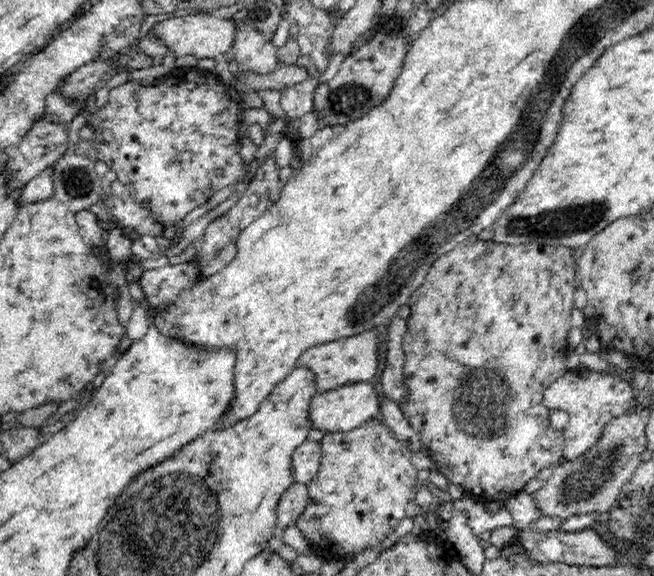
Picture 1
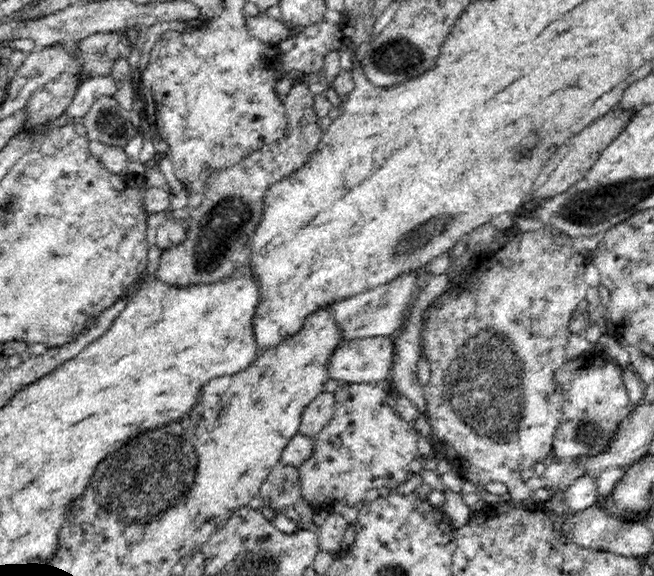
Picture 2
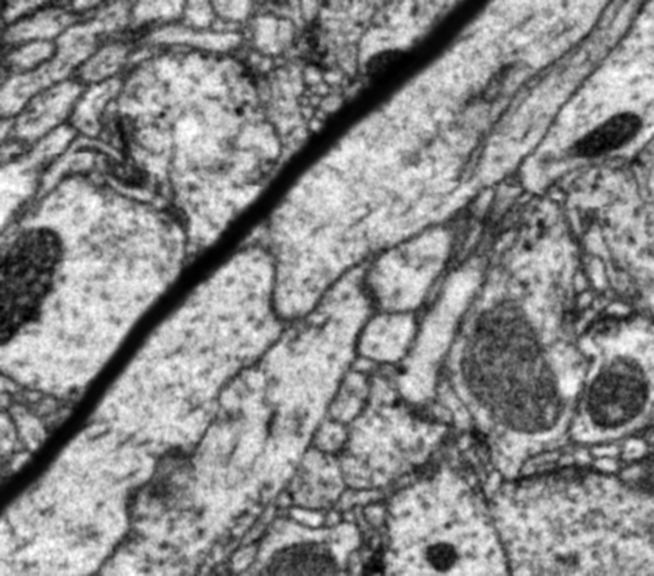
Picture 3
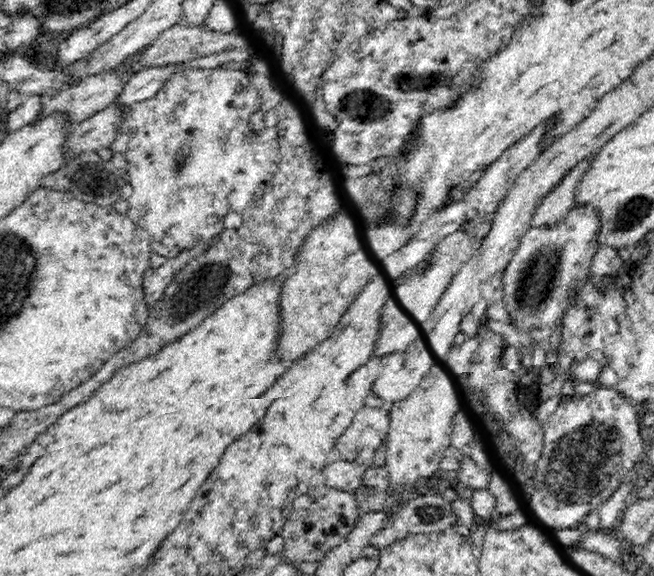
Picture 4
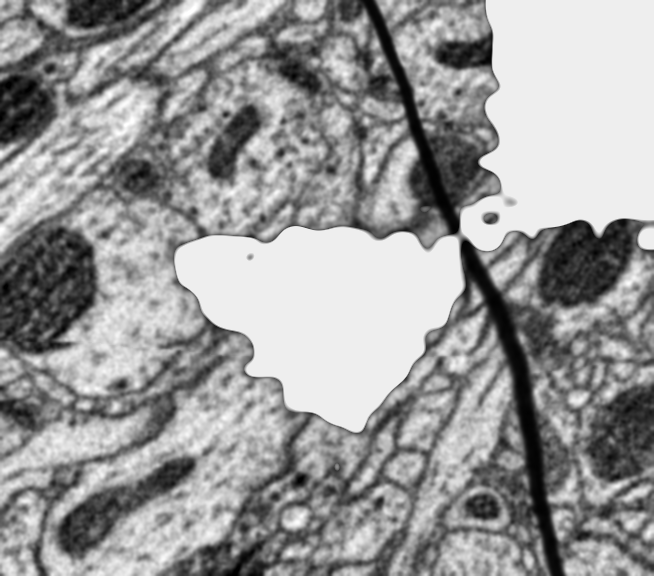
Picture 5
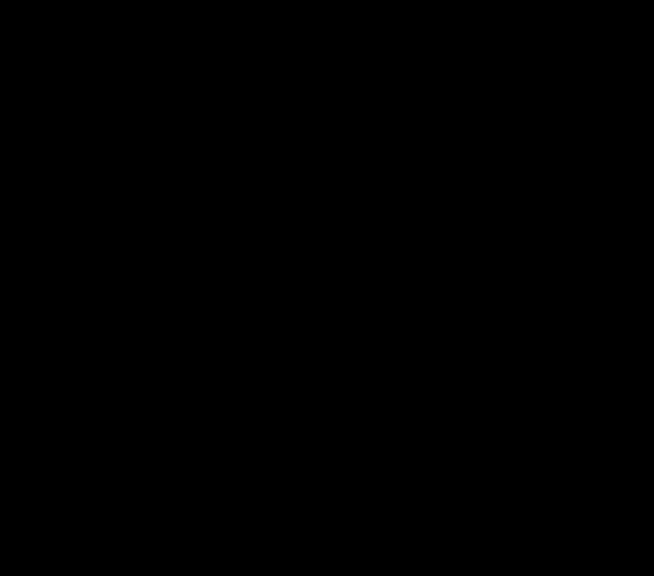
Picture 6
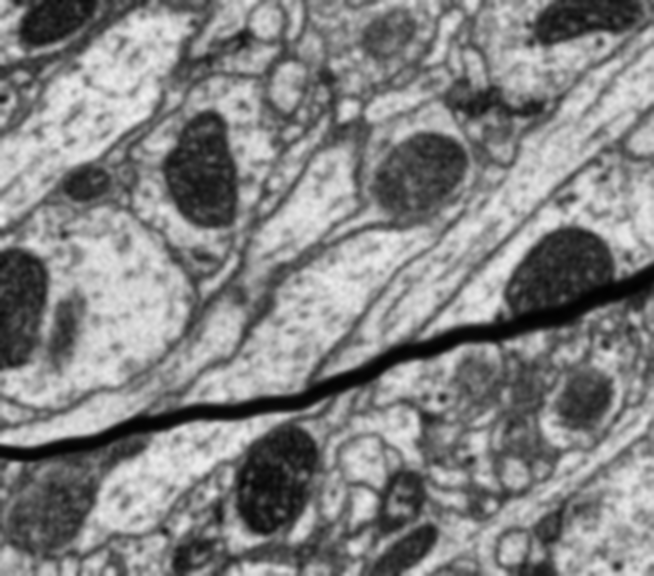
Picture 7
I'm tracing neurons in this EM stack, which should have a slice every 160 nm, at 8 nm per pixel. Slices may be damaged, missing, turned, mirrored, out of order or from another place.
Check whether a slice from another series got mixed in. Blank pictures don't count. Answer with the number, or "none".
none

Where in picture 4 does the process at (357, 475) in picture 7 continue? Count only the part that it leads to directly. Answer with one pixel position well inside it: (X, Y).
(343, 475)

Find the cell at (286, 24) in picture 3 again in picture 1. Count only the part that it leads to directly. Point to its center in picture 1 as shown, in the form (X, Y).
(252, 50)

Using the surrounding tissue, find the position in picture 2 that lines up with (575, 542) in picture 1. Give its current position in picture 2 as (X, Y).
(556, 527)

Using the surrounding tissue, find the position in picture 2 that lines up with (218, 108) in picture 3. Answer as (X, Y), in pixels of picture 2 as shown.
(247, 85)

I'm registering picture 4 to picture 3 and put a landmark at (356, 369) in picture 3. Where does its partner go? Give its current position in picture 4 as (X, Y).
(353, 416)

